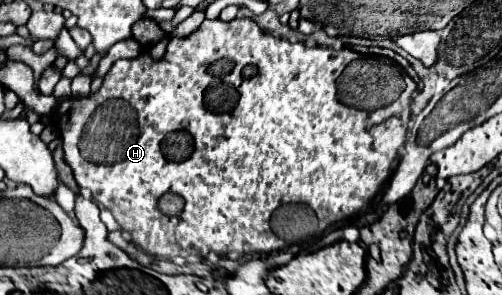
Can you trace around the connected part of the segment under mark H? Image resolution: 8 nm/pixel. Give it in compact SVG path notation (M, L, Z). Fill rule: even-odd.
M234 18L230 22L204 20L202 26L190 36L186 38L172 36L166 46L166 54L160 60L154 60L148 50L142 50L140 56L132 60L116 60L112 68L108 70L108 74L104 76L104 82L98 88L98 92L92 92L90 96L84 96L84 98L68 100L68 120L64 128L60 130L64 162L72 168L72 174L78 186L84 190L90 190L94 202L110 210L116 222L120 224L120 228L130 234L132 242L152 256L185 259L189 254L206 257L208 252L224 254L228 250L234 250L238 254L278 252L282 250L282 240L272 232L270 216L282 202L308 204L316 212L320 230L326 230L330 224L350 220L352 216L356 216L370 204L370 200L388 182L392 174L392 162L396 160L400 148L406 142L406 130L410 120L408 102L410 102L410 92L414 90L416 90L416 84L396 64L388 62L386 58L372 58L372 56L362 58L358 52L350 48L342 48L336 52L332 48L320 48L320 46L308 48L300 42L292 44L284 38L274 38L270 34L264 34L258 28L258 24L250 18ZM186 132L192 136L192 146L186 146ZM164 192L176 192L184 198L186 204L180 216L168 218L166 214L158 210L158 198Z

